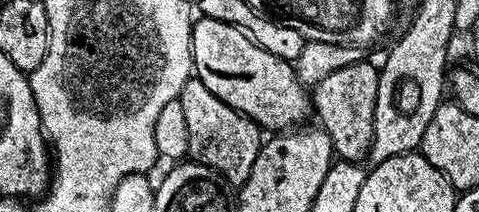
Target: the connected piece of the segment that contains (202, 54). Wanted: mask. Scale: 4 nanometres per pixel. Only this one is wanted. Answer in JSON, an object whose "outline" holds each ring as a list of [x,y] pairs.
{"outline":[[[203,16],[197,17],[197,19],[197,22],[195,19],[190,26],[190,66],[194,71],[195,77],[200,78],[202,84],[206,84],[206,88],[210,88],[210,92],[214,92],[214,96],[218,96],[218,100],[222,100],[230,108],[234,108],[238,111],[238,113],[245,114],[247,118],[251,118],[257,126],[263,128],[265,131],[272,130],[268,132],[284,132],[289,128],[299,127],[301,123],[303,123],[300,121],[302,121],[307,114],[310,114],[310,94],[304,83],[301,82],[300,78],[297,76],[293,63],[287,58],[279,58],[276,54],[266,52],[266,48],[262,48],[253,38],[248,37],[244,31],[239,30],[236,26],[231,26],[228,22],[210,20]]]}

